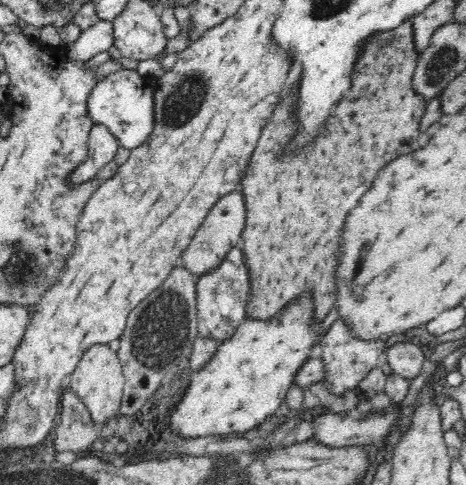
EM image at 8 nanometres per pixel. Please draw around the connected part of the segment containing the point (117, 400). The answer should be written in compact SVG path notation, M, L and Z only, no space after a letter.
M96 343L88 347L82 353L77 367L69 374L66 385L82 399L96 426L108 422L112 414L121 406L125 385L125 376L117 352L112 351L110 346L105 344Z

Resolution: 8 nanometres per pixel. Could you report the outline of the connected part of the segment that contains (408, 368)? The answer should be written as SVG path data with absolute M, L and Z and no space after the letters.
M397 342L387 348L386 360L393 372L410 381L420 374L424 359L420 347L411 342Z

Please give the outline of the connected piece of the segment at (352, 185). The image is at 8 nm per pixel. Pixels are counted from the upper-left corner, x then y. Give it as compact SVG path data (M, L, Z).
M406 19L402 26L390 32L374 34L366 40L362 56L358 58L358 64L352 72L350 92L334 106L334 112L330 112L332 116L330 120L326 120L320 136L312 144L304 146L296 156L286 156L286 150L290 140L298 132L294 106L298 102L300 82L296 82L280 100L278 108L274 110L274 120L262 130L260 142L257 142L242 177L240 192L246 203L246 222L240 246L250 275L246 318L268 320L306 292L314 296L314 321L317 324L334 308L334 302L338 298L336 268L340 264L336 256L340 252L340 236L348 212L360 204L360 198L370 190L370 184L374 182L378 170L382 170L390 160L396 160L398 156L410 154L420 148L420 120L426 112L427 100L419 96L413 86L420 55L414 45L412 24L412 20Z

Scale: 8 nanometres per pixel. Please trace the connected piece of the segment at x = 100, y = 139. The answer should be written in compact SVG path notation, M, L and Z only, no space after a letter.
M93 124L88 137L88 156L68 176L71 186L74 188L78 184L84 184L87 180L96 178L103 166L115 160L118 144L119 139L110 132L108 127Z

